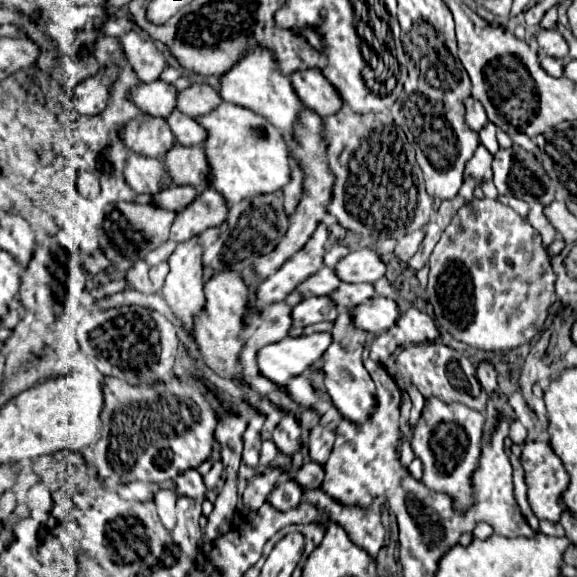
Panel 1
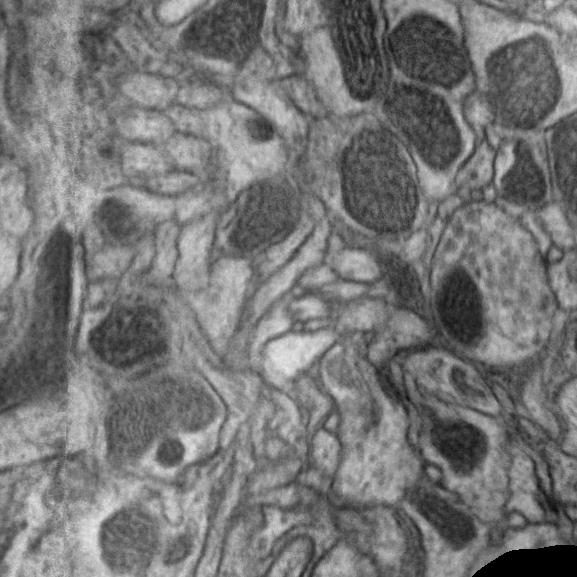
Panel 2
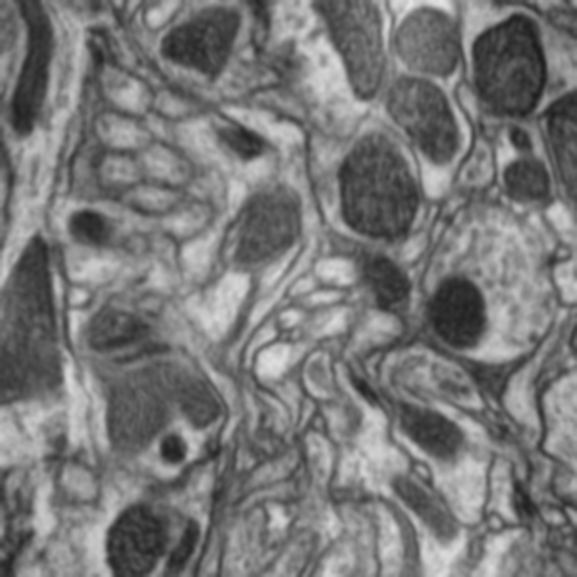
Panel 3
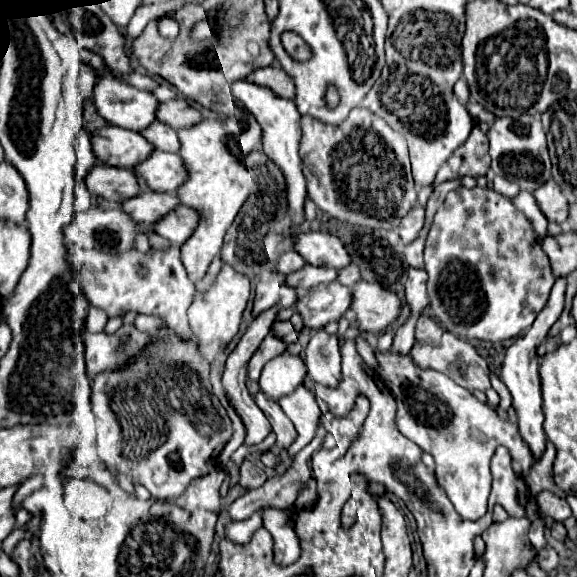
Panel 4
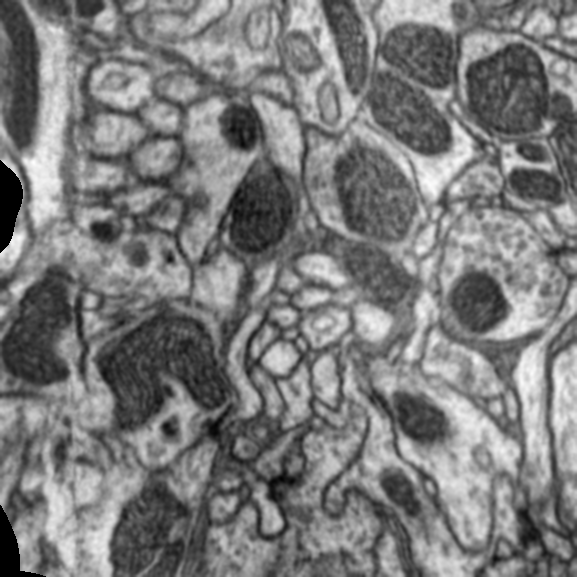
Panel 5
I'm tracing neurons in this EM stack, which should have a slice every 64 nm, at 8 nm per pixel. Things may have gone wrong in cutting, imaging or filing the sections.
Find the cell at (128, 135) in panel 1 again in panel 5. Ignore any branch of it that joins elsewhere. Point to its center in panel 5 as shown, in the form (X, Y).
(112, 137)

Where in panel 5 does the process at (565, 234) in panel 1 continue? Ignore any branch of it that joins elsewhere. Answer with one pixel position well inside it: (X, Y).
(567, 221)

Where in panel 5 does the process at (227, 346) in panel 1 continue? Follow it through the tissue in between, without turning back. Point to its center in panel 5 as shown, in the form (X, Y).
(217, 282)

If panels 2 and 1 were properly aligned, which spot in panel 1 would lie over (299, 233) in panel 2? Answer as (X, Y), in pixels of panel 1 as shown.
(293, 242)

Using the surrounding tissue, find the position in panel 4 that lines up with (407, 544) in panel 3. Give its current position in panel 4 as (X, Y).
(412, 538)

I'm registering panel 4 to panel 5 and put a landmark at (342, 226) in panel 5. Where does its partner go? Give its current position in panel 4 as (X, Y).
(338, 208)

